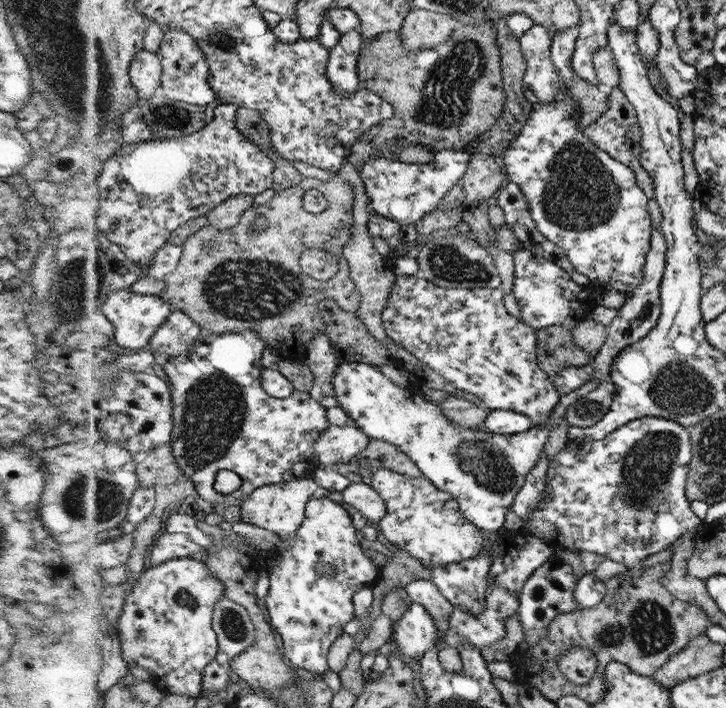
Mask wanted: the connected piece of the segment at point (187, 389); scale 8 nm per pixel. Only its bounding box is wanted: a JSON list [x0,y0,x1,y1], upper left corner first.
[164,330,331,506]

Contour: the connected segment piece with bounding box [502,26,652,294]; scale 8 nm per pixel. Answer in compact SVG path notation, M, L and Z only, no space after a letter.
M578 26L557 33L552 33L552 59L554 66L557 67L558 72L561 74L563 88L558 91L558 95L550 103L531 104L527 111L528 121L526 125L522 127L520 135L510 143L510 147L503 152L504 162L506 163L506 172L508 174L509 181L516 183L523 192L527 207L529 208L531 217L534 219L535 225L538 231L553 244L560 246L567 254L567 259L572 263L572 266L578 271L587 276L591 280L591 286L595 287L598 291L616 289L618 292L628 293L632 289L641 284L645 277L644 260L646 260L646 254L649 254L650 250L650 228L652 228L652 220L650 220L650 214L648 214L648 198L637 183L636 172L632 168L626 166L618 159L614 159L608 151L598 148L597 144L594 144L593 140L590 140L589 136L586 136L581 131L581 124L578 123L578 117L580 117L580 107L576 99L570 99L568 90L570 87L568 84L572 80L576 79L576 71L573 70L572 58L574 58L574 52L576 50L576 42L579 35Z

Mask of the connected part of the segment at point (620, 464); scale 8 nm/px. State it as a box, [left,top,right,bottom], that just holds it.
[526,417,704,568]

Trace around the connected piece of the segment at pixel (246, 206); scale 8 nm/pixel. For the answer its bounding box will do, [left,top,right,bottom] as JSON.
[207,194,256,231]

